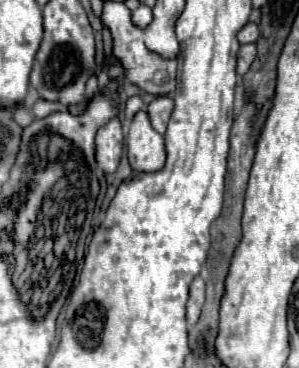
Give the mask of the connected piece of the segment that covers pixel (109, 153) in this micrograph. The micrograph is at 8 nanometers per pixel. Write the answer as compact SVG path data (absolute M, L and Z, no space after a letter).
M118 117L110 119L96 133L96 163L104 173L114 173L122 155L124 133Z

